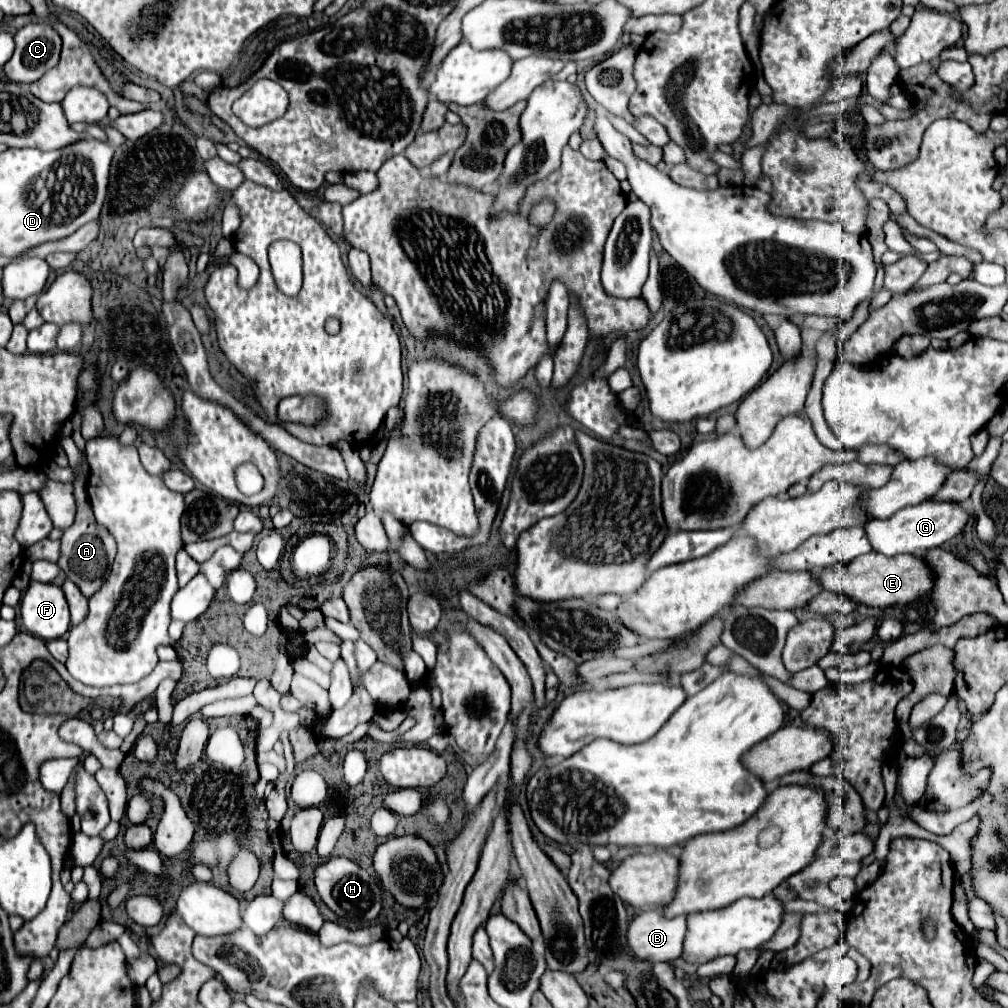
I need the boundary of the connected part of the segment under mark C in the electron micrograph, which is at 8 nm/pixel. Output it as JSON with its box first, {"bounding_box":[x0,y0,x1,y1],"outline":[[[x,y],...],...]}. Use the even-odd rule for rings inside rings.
{"bounding_box":[3,22,61,84],"outline":[[[33,22],[15,34],[15,52],[3,66],[11,82],[29,84],[39,80],[59,62],[61,38],[47,22]]]}

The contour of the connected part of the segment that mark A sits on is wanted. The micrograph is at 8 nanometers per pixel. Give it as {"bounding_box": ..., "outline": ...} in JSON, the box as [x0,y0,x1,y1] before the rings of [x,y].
{"bounding_box":[57,474,115,598],"outline":[[[79,474],[75,480],[73,480],[73,496],[75,496],[75,506],[77,506],[77,514],[75,514],[75,522],[63,530],[63,536],[61,536],[61,556],[57,560],[59,568],[67,574],[69,580],[73,580],[81,592],[91,598],[99,588],[101,588],[101,582],[107,578],[109,574],[109,550],[111,554],[115,552],[115,538],[101,526],[95,522],[93,518],[93,510],[89,506],[89,500],[87,500],[87,494],[85,494],[85,476]]]}

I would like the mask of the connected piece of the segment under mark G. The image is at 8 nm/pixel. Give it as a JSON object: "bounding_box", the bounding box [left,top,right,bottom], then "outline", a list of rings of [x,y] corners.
{"bounding_box":[863,502,967,556],"outline":[[[921,502],[893,514],[889,520],[869,520],[863,528],[871,542],[871,548],[883,556],[913,554],[923,556],[927,550],[943,546],[947,540],[955,538],[967,524],[967,512],[953,502]]]}

